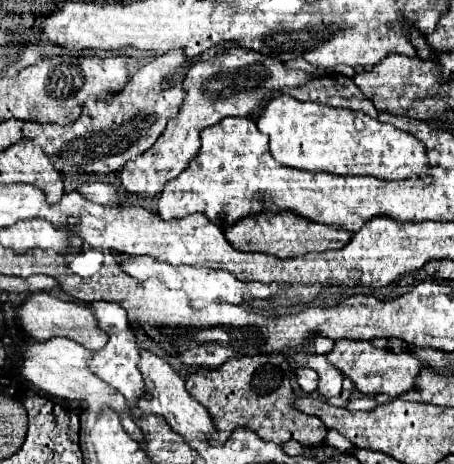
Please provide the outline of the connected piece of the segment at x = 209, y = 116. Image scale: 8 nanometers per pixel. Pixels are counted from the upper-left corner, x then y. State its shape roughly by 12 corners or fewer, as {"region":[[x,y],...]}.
{"region":[[247,48],[193,62],[157,142],[121,168],[145,200],[201,146],[199,132],[249,116],[269,92],[313,80]]}

